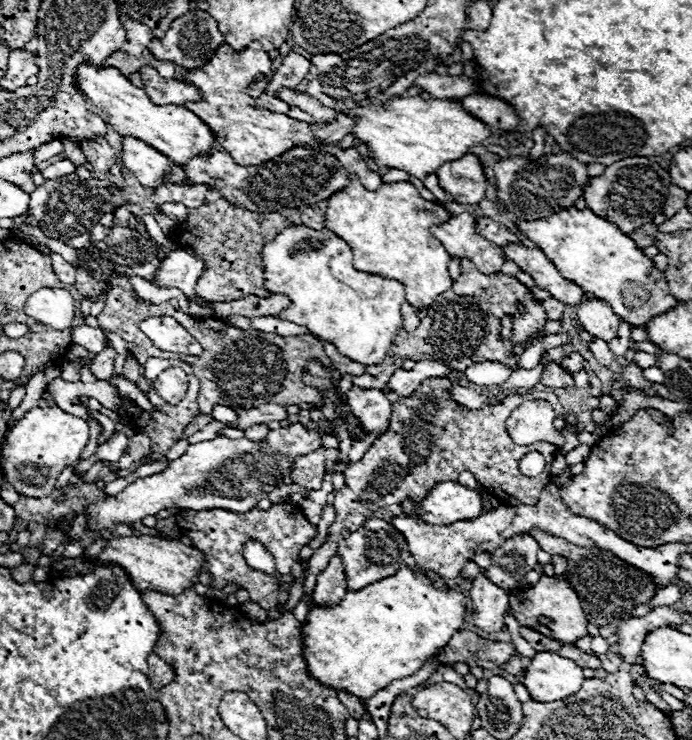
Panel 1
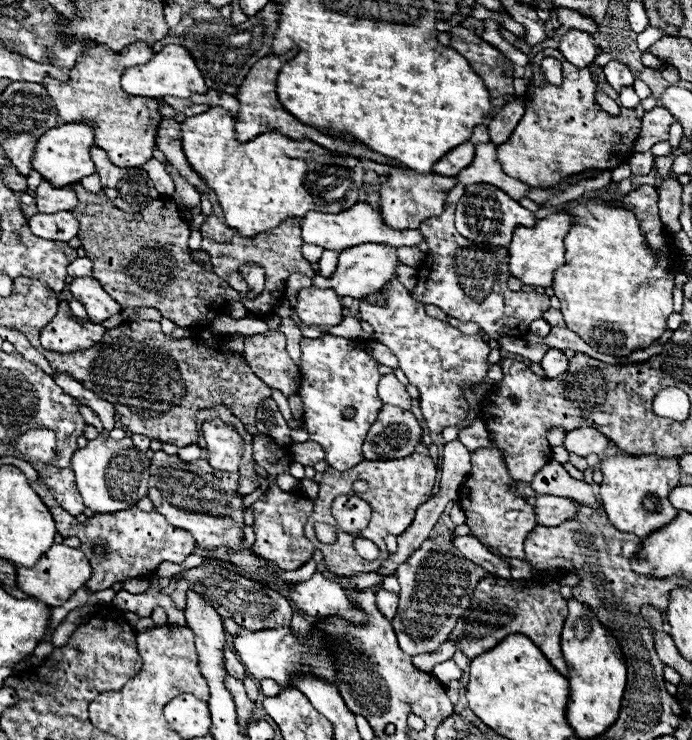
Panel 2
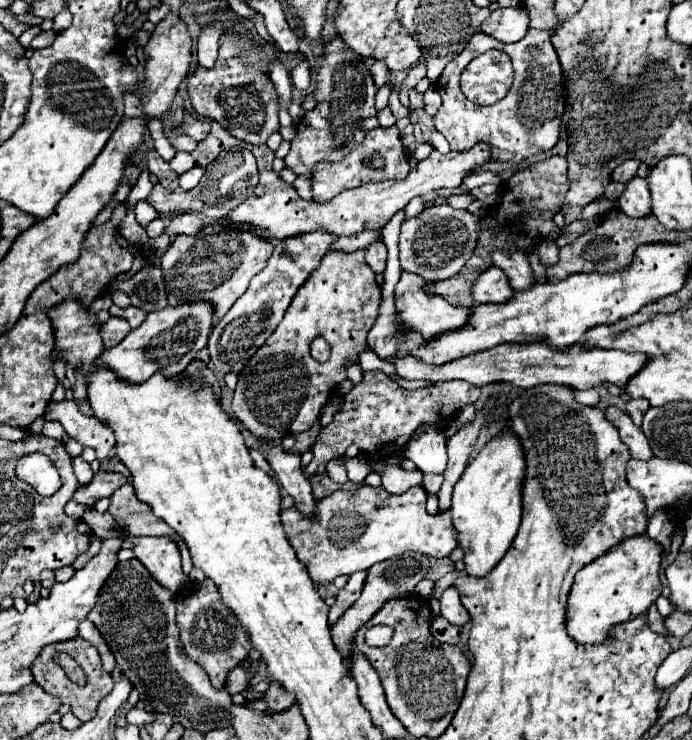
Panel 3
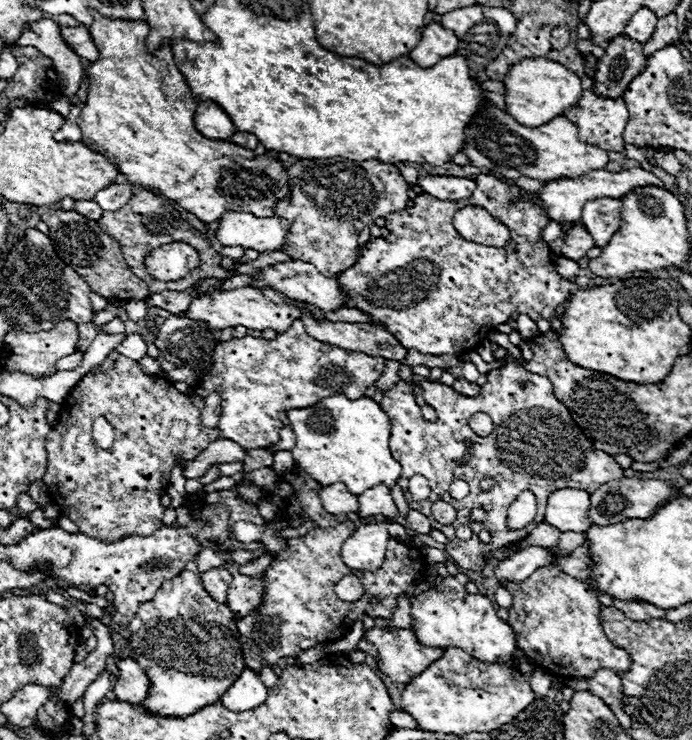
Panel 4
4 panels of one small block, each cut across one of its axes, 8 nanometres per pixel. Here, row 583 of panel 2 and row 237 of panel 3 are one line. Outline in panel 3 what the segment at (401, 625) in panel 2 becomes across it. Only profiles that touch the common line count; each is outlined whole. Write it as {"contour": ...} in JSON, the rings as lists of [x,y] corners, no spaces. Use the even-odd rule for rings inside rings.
{"contour":[[[448,204],[430,206],[420,216],[404,220],[400,230],[400,264],[402,270],[422,276],[428,282],[446,280],[466,264],[476,248],[476,236],[482,218],[468,210],[454,210]]]}

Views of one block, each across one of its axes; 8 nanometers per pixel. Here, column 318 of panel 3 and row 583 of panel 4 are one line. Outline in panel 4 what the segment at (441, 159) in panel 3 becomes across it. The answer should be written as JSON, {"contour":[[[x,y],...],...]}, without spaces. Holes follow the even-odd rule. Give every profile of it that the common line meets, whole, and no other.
{"contour":[[[212,568],[208,572],[202,574],[202,584],[206,588],[206,592],[216,600],[216,602],[226,602],[228,596],[228,588],[232,582],[232,574],[224,568]]]}

